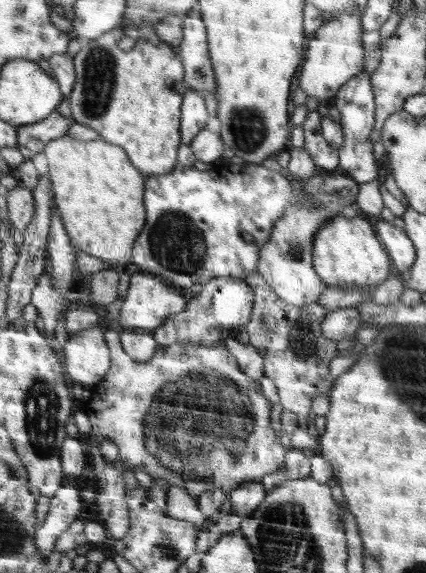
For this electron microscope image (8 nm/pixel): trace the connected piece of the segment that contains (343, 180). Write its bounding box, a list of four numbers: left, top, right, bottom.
[257,158,360,307]

